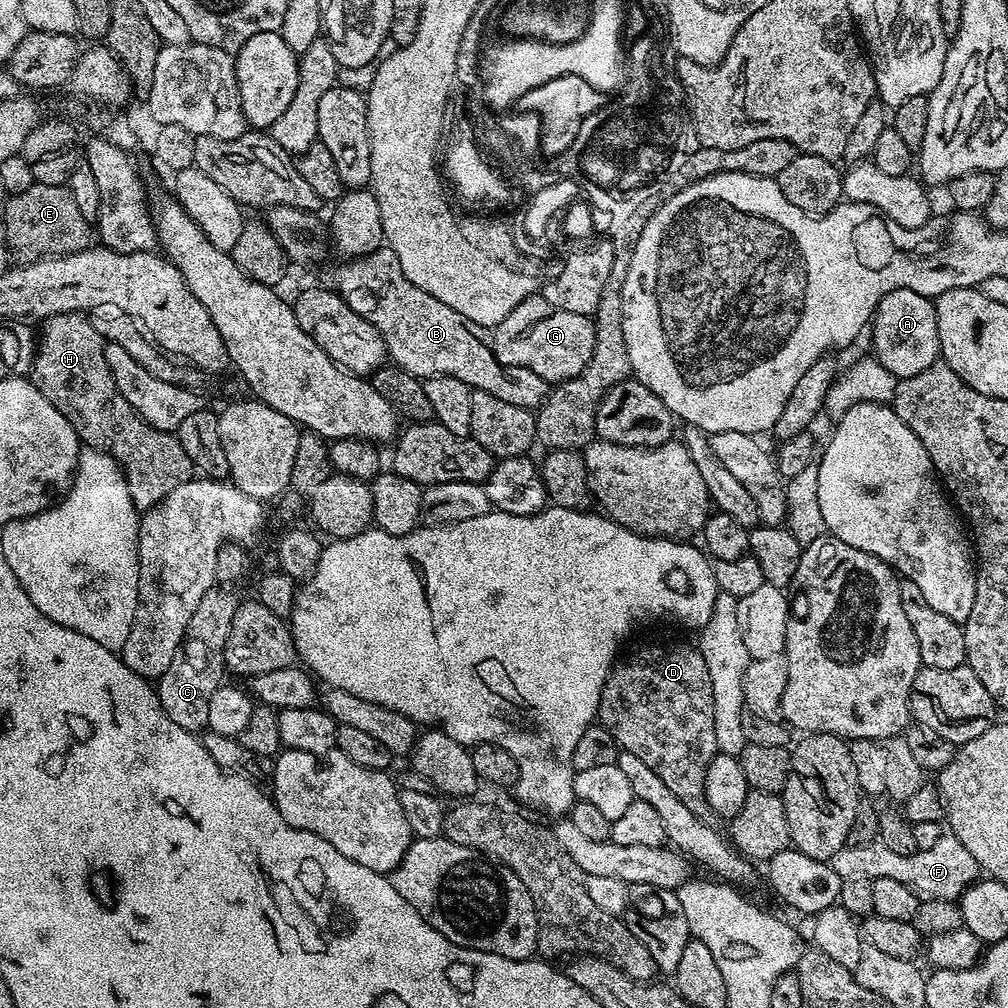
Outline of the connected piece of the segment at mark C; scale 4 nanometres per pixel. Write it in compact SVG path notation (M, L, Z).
M213 586L202 594L194 618L184 635L184 643L178 653L178 659L163 673L156 684L157 700L182 730L200 734L207 729L210 718L210 698L226 680L224 647L226 638L230 638L230 626L234 610L242 603L242 596L232 586Z

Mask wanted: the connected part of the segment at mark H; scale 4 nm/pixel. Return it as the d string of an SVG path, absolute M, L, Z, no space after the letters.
M67 312L57 316L47 317L43 321L44 333L41 331L38 336L38 347L36 357L32 363L30 379L33 384L50 398L50 402L74 426L81 445L89 448L96 448L99 452L105 452L115 458L124 470L124 477L130 486L130 498L137 510L153 508L170 490L182 482L193 479L194 469L186 450L182 450L180 439L171 432L163 432L154 426L150 426L118 394L118 386L114 386L114 374L110 374L110 366L106 366L106 354L104 353L105 340L90 326L87 315L79 312Z

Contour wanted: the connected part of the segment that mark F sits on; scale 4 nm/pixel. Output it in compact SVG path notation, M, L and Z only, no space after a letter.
M951 834L938 838L930 850L913 850L909 853L895 852L879 842L862 846L847 843L842 850L838 850L838 854L832 856L830 863L832 869L844 880L894 878L902 882L902 886L910 886L919 900L959 901L964 891L976 883L982 872L974 854L970 854L960 839Z

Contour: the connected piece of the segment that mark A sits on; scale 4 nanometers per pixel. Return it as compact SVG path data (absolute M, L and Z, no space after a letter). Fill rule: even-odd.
M896 288L880 300L870 326L873 355L897 379L914 377L940 356L935 303L909 288Z

